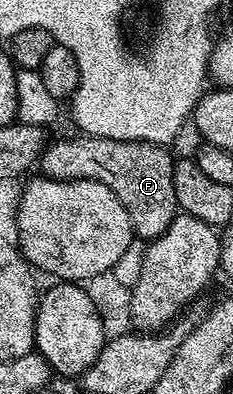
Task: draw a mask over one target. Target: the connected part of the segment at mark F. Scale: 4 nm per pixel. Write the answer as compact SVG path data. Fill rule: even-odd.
M75 136L79 138L59 138L50 143L43 151L42 158L37 166L46 177L56 178L58 182L75 182L78 178L88 178L94 182L105 184L125 204L125 212L129 212L129 220L133 220L133 228L140 239L150 240L161 236L165 228L175 219L179 210L177 196L173 192L173 168L175 162L171 158L171 150L162 146L155 146L151 142L118 142L108 138L89 138L86 136Z

